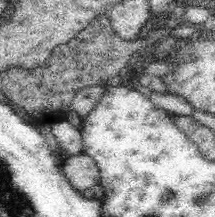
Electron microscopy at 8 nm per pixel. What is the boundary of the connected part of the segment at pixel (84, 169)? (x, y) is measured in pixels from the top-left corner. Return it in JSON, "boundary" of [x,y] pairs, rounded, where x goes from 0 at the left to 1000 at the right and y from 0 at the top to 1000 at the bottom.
{"boundary":[[[391,696],[326,714],[274,751],[288,802],[349,876],[419,871],[460,848],[460,770],[447,737]]]}

